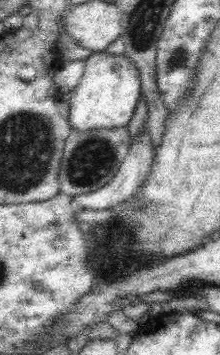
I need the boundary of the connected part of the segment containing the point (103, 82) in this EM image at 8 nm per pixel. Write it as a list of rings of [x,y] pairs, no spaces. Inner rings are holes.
[[[94,52],[85,63],[80,81],[67,96],[69,126],[79,133],[124,128],[132,117],[141,90],[138,70],[125,56],[108,56],[101,52]]]

